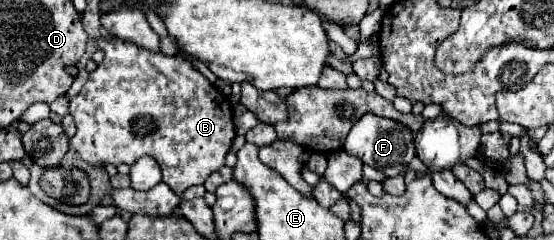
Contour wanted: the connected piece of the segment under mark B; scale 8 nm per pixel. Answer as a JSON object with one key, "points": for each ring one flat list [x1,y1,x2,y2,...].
{"points":[[100,38,96,46,104,50,104,60,94,72,88,74,80,94,70,100,70,114,76,124,76,134,70,138,70,146,84,162,104,168,108,164,134,164,140,156,150,154,162,168,162,180,176,194,182,194,194,184,204,184,208,174,224,166,224,156,228,154,232,138,236,136,228,96,210,84,182,56,152,54,120,38]]}

